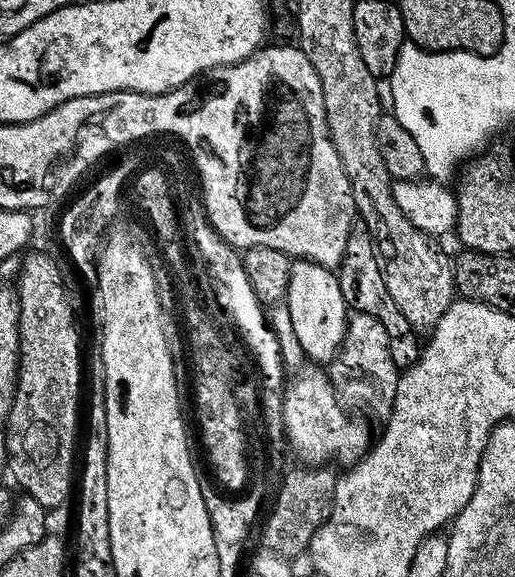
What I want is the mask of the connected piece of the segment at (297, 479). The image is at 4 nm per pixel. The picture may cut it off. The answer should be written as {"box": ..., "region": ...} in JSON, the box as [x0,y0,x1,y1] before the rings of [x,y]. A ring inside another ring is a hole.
{"box":[262,466,337,558],"region":[[[326,466],[297,467],[285,473],[262,532],[262,544],[285,558],[301,557],[309,549],[311,538],[330,514],[337,480],[337,475],[324,468]]]}

